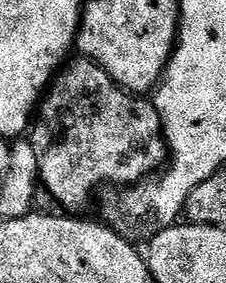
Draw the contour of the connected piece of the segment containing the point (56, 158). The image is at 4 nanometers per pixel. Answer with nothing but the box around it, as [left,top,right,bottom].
[31,59,169,213]

